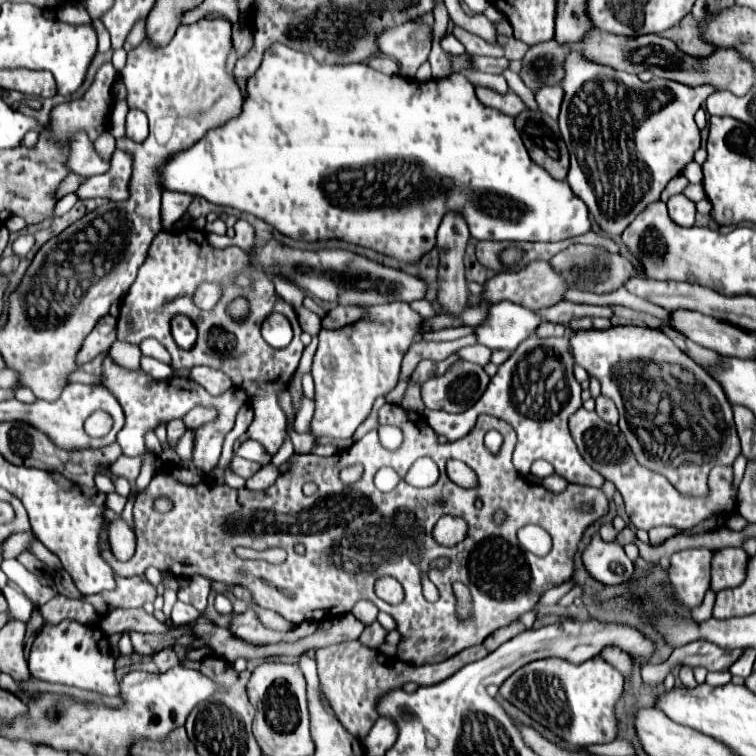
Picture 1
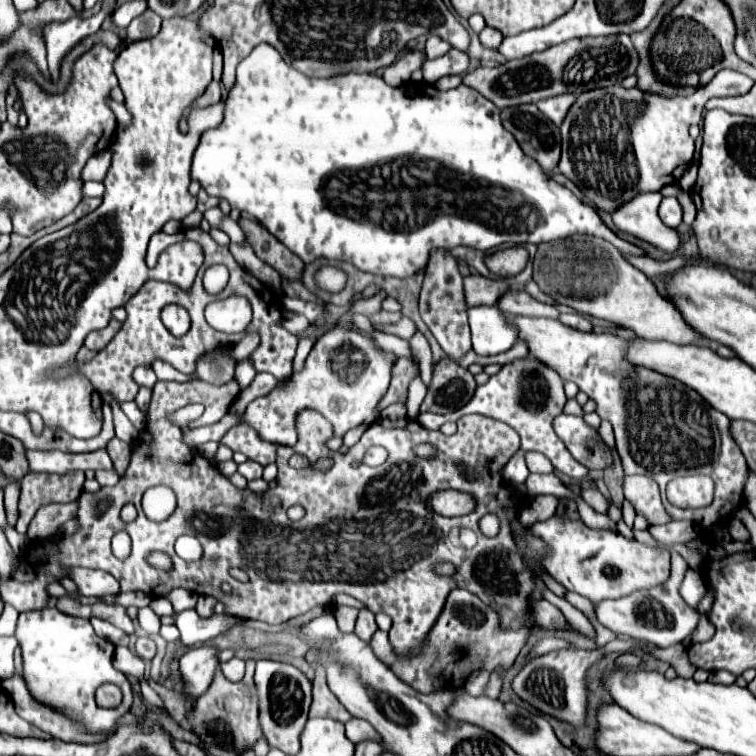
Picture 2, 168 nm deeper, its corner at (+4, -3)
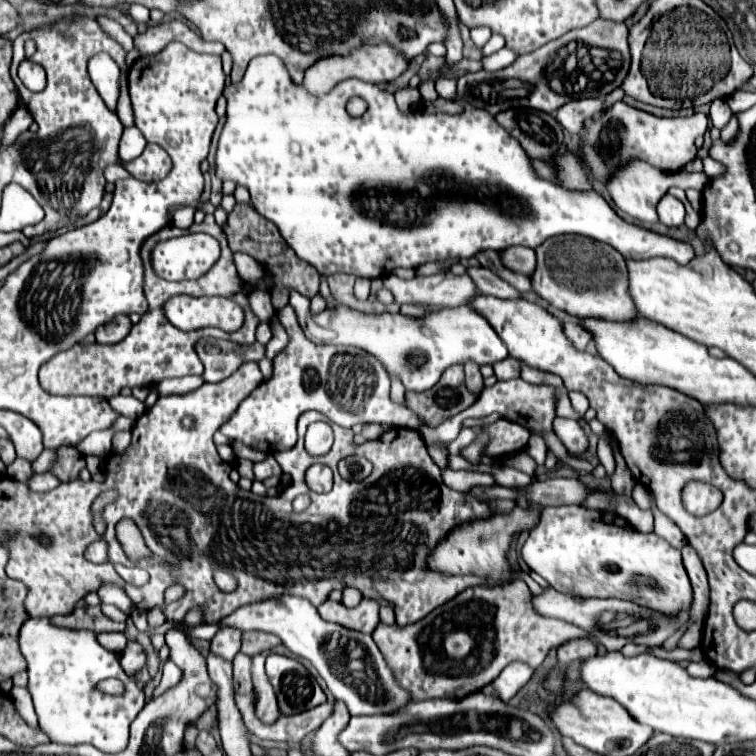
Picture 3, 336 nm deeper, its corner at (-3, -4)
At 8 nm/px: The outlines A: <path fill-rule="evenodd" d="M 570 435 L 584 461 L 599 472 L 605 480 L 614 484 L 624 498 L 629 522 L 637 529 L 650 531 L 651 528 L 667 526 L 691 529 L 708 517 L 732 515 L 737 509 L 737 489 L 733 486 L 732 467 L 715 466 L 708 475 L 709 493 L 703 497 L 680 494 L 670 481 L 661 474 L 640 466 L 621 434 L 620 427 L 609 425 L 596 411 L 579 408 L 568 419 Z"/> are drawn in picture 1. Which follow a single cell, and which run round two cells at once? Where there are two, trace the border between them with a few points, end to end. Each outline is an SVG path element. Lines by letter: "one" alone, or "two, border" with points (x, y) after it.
A: one

